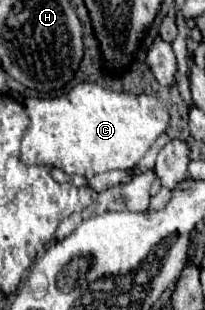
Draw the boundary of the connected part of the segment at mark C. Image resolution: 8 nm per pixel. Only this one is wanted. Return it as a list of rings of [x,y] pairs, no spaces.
[[[80,83],[68,95],[58,99],[24,99],[24,107],[30,115],[30,125],[22,139],[20,159],[28,165],[52,165],[68,175],[84,177],[92,177],[114,169],[132,169],[152,147],[152,143],[166,131],[170,119],[166,107],[154,95],[112,91],[96,83]]]

